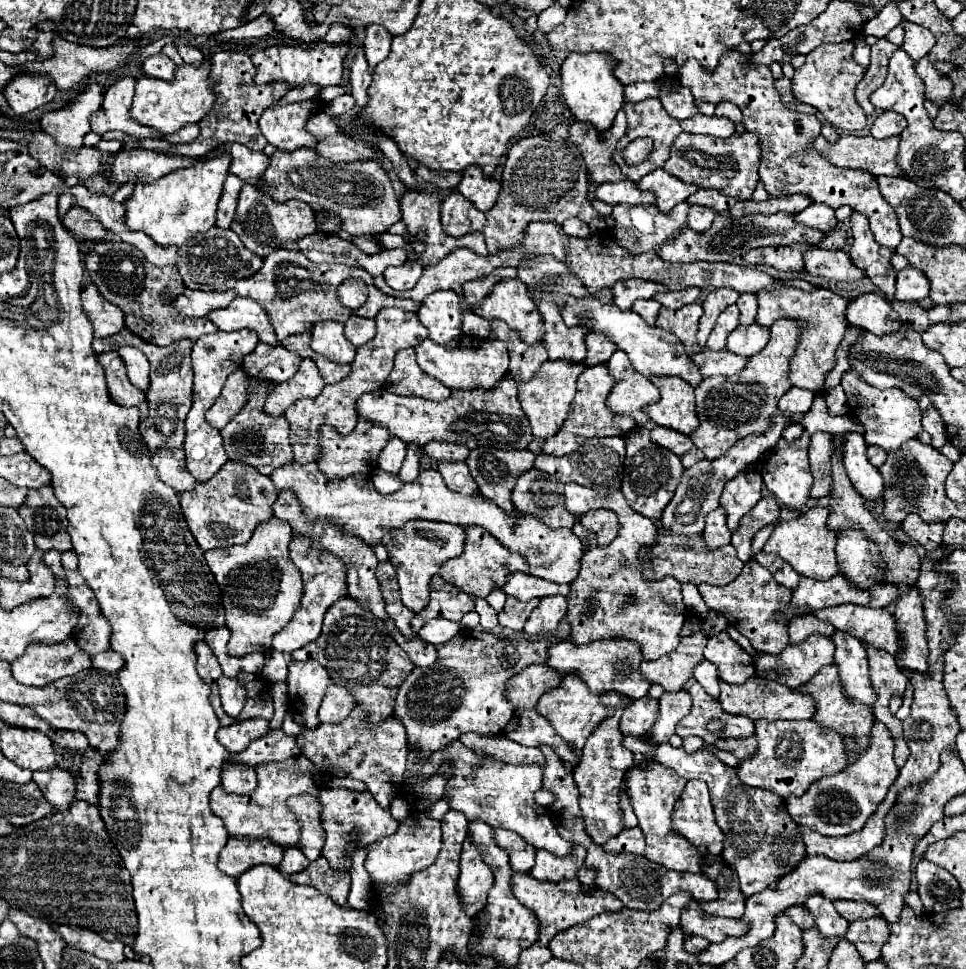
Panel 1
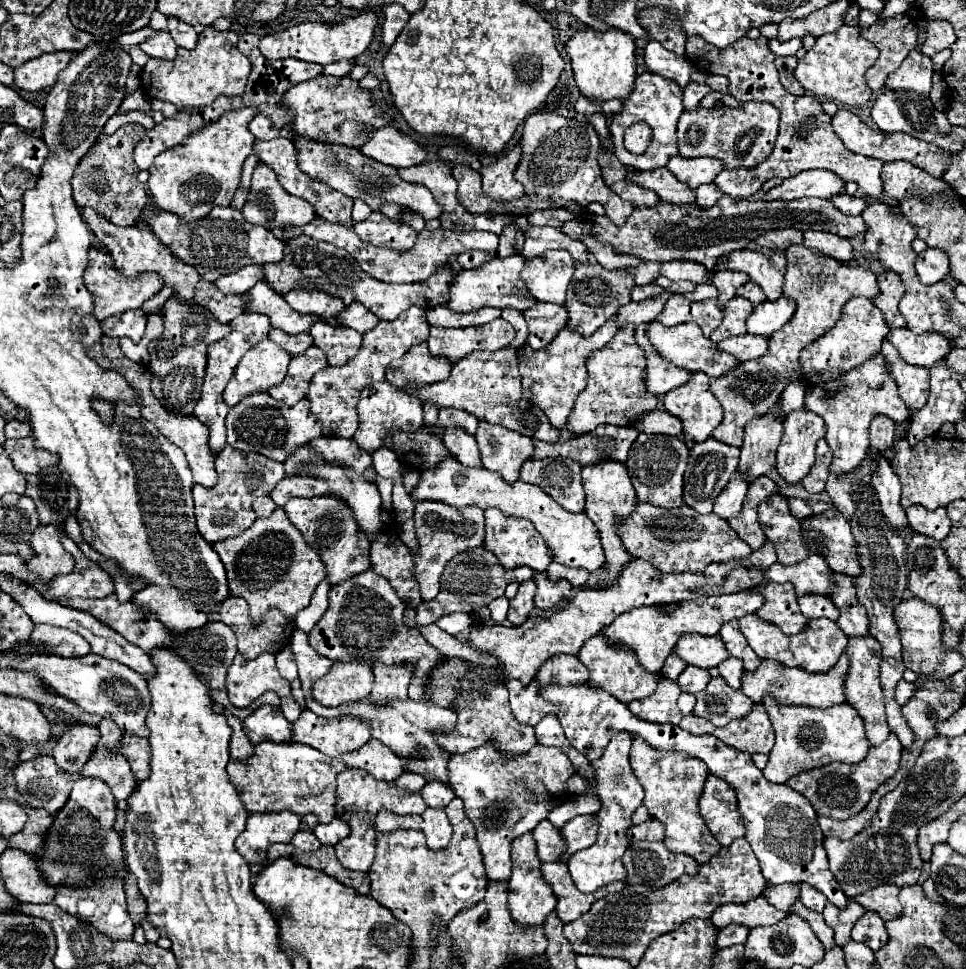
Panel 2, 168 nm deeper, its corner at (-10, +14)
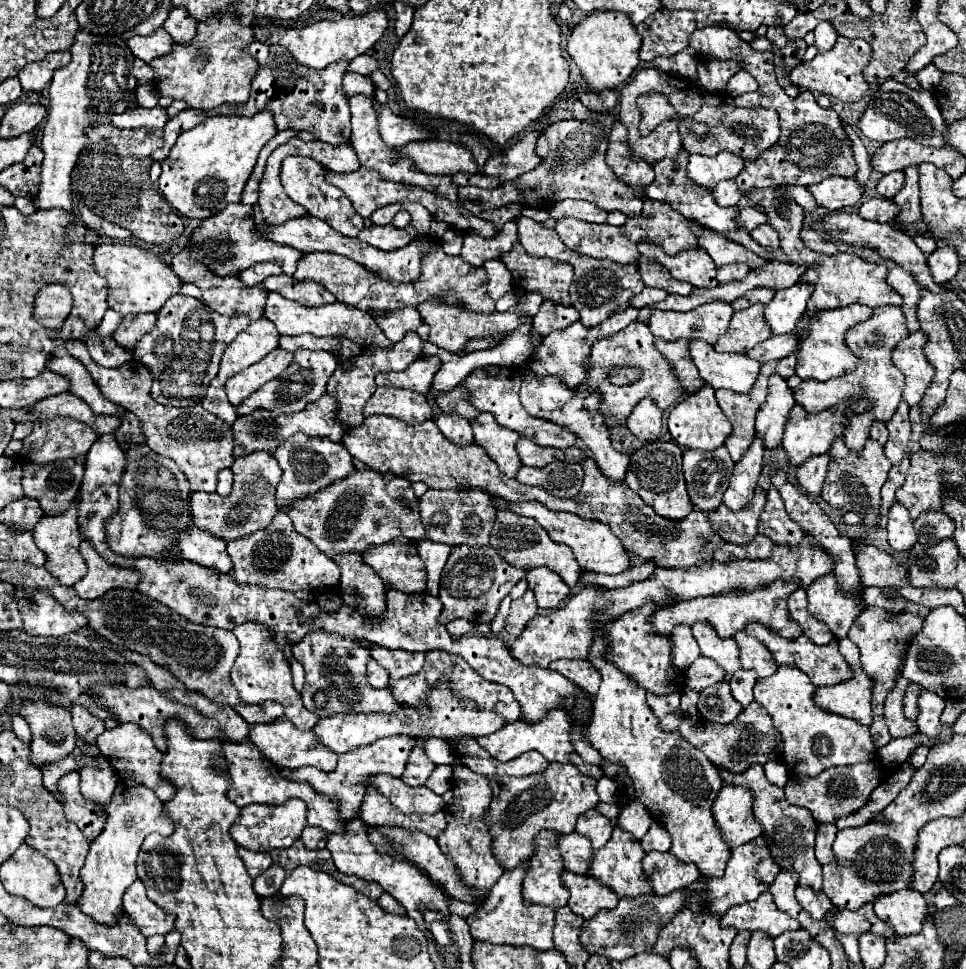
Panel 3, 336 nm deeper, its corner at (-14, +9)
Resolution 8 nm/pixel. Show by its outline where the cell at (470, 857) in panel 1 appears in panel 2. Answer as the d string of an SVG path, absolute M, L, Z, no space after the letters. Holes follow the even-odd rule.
M490 741L478 749L465 754L450 757L448 763L448 779L456 797L464 801L464 809L470 821L476 827L476 841L482 851L482 861L486 867L488 881L500 883L510 877L510 841L512 837L524 835L532 831L540 821L546 819L548 811L560 805L566 797L566 779L574 773L570 759L562 753L562 749L546 747L536 743L532 751L522 753L518 757L504 755ZM520 781L536 793L536 801L528 801L528 793L520 789Z

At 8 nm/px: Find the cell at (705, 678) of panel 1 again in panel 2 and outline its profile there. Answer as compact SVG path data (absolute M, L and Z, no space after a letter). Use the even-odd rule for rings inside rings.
M728 657L726 661L722 661L718 665L718 675L726 681L726 685L730 685L732 689L738 689L740 687L740 677L742 677L742 661L736 659L736 657Z

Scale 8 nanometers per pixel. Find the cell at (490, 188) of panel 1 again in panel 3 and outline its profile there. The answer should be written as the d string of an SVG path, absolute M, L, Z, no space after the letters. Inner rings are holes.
M526 132L522 140L506 148L502 154L490 156L484 164L484 174L498 176L502 182L512 182L518 176L534 170L540 164L540 156L536 154L536 140L540 132Z

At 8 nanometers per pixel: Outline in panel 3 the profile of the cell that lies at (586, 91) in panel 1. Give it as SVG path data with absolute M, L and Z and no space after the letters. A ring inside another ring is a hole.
M592 12L586 18L582 18L576 28L572 30L568 38L568 54L578 64L584 80L592 90L604 90L604 88L618 88L622 86L636 66L640 64L638 50L640 50L640 34L636 32L636 26L630 22L630 18L622 12Z

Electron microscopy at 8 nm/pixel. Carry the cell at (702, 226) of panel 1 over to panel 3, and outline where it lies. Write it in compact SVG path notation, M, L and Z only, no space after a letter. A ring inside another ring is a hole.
M724 180L712 188L712 194L720 206L736 206L742 198L742 192L734 184L734 180Z

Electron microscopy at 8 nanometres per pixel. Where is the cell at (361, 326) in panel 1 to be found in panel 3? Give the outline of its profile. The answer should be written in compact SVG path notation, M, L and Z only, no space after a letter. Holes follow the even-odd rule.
M270 292L264 316L270 322L276 324L280 334L288 334L288 336L300 336L300 334L308 332L308 334L314 334L314 336L344 336L344 338L356 342L360 348L368 348L368 346L390 348L392 346L392 342L384 336L384 332L376 326L374 318L368 312L360 312L360 310L344 306L340 302L334 302L334 304L328 304L328 306L310 308L310 306L302 306L298 302L286 300L284 296L280 296L276 292Z

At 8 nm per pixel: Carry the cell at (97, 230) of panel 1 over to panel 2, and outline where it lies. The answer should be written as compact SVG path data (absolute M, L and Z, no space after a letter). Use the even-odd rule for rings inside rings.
M122 125L112 137L100 137L96 145L82 157L72 177L74 201L78 207L92 207L114 225L136 225L144 221L144 209L148 209L148 191L138 183L138 165L132 159L136 141L144 137L138 125Z

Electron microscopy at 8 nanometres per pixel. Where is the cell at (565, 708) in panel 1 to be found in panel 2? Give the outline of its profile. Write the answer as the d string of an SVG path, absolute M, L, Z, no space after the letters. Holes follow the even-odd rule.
M600 635L590 637L582 645L578 657L590 671L590 679L586 685L602 689L610 695L624 695L626 705L634 699L644 699L656 691L660 677L652 677L650 673L644 673L644 669L640 669L640 665L636 665L636 657L632 657L632 653L624 653L624 649L608 649L608 645L604 645L604 637L600 637Z

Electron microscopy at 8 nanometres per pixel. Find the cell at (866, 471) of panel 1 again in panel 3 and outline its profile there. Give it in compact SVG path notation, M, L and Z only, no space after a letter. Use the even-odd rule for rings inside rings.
M898 502L888 512L886 530L888 530L888 544L896 552L910 550L916 544L916 540L918 540L908 510L904 510L904 506L898 506Z

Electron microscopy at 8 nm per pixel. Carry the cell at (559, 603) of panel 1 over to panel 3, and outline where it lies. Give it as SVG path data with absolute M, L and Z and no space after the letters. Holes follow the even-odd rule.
M546 566L528 570L526 580L542 610L558 608L570 594L570 588L564 584L564 580L556 572L548 570Z

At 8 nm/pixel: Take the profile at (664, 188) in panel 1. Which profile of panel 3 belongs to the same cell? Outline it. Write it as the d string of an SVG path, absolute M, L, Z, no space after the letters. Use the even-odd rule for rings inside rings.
M718 152L712 158L692 154L688 164L688 176L696 184L712 190L720 180L736 178L742 172L742 168L744 168L744 160L730 152Z

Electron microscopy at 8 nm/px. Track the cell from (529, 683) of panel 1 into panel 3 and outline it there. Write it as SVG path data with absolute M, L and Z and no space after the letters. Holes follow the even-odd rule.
M556 660L548 668L560 672L564 678L576 682L580 688L584 688L590 694L598 692L600 674L594 670L594 666L588 660Z

